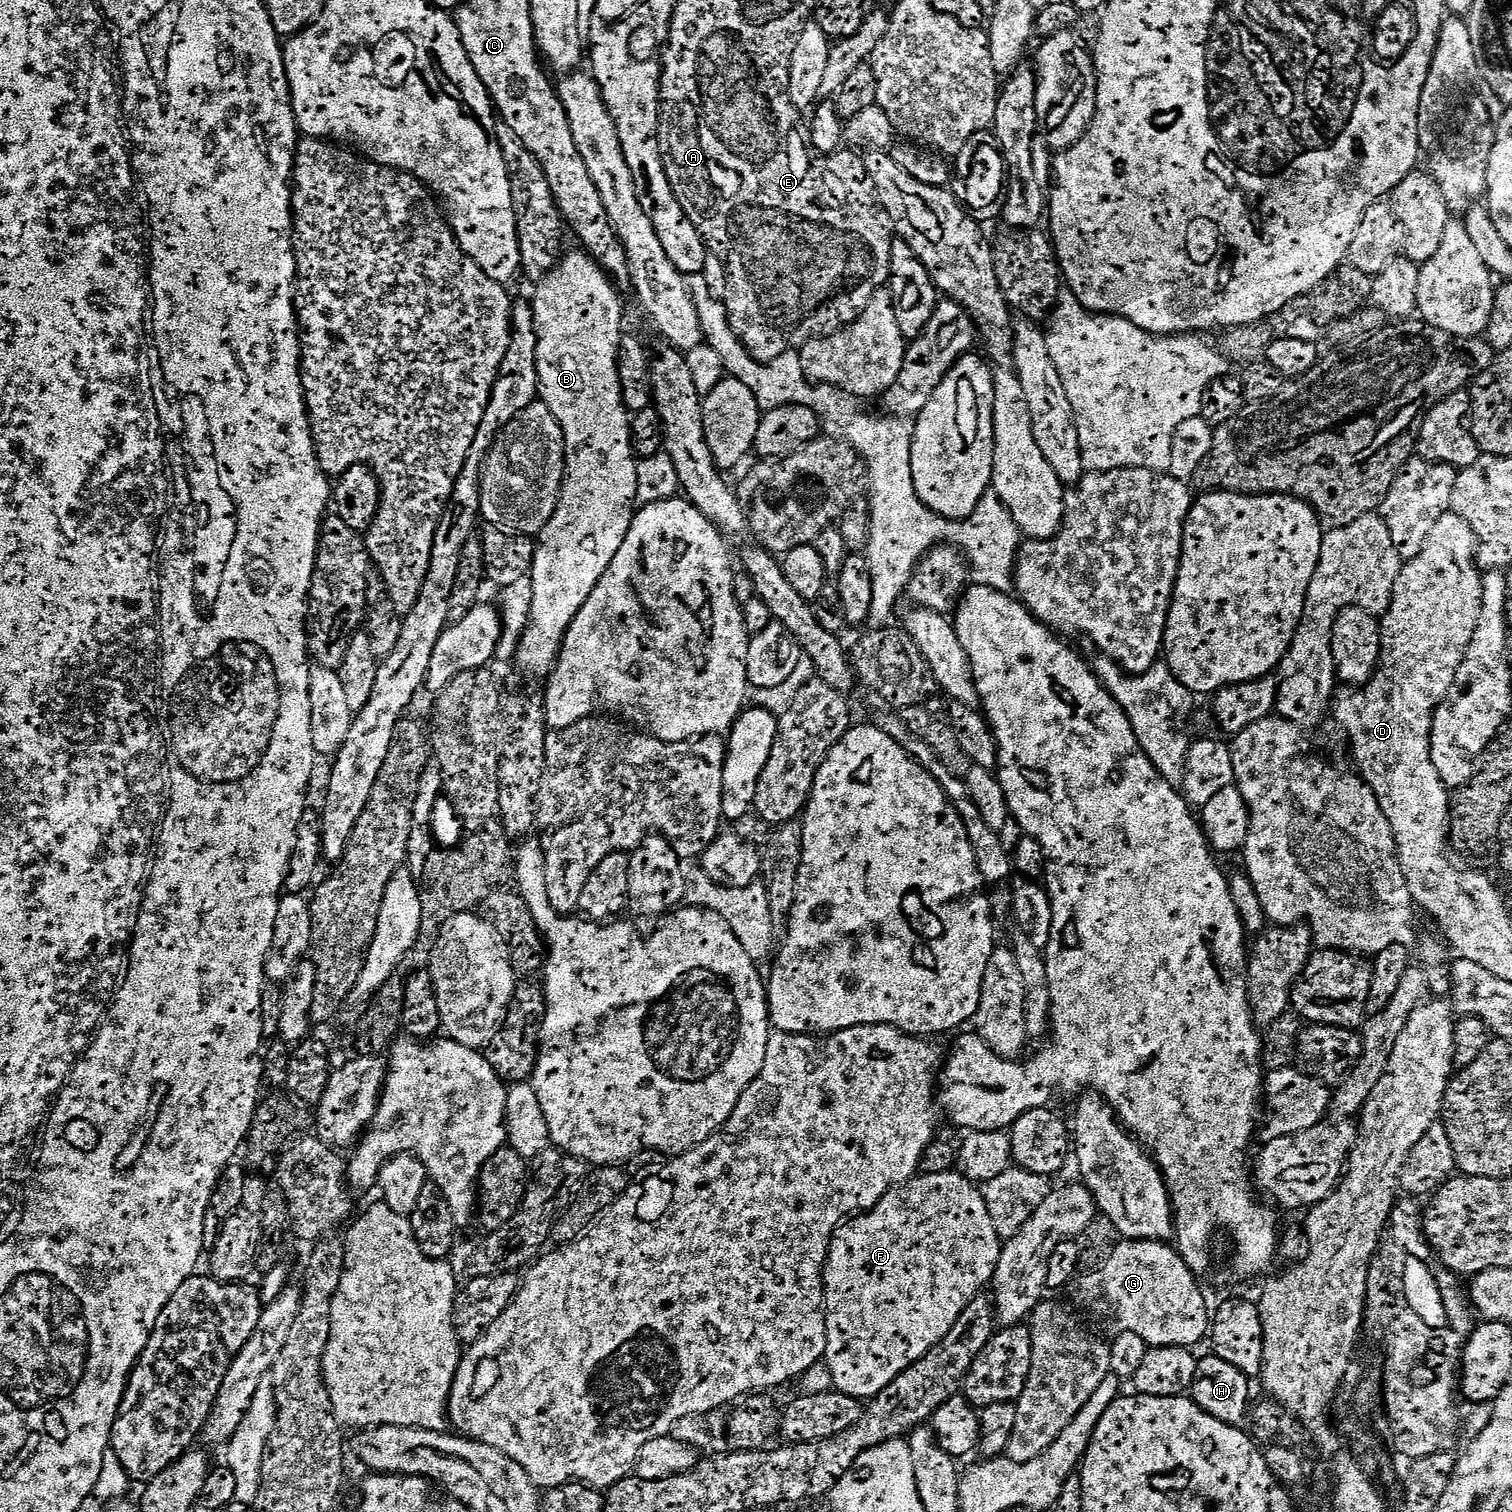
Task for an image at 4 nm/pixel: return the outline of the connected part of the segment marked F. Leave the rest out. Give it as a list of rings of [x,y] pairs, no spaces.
[[[959,1170],[951,1171],[932,1172],[929,1176],[920,1174],[908,1183],[892,1188],[873,1208],[841,1224],[832,1235],[828,1260],[824,1263],[824,1321],[828,1331],[824,1360],[828,1364],[829,1374],[832,1375],[831,1387],[835,1391],[864,1402],[886,1390],[886,1386],[890,1386],[894,1378],[898,1378],[908,1367],[918,1362],[931,1348],[938,1346],[938,1342],[942,1342],[942,1338],[950,1334],[950,1326],[958,1322],[962,1310],[966,1310],[966,1306],[970,1306],[970,1302],[974,1302],[974,1298],[991,1285],[1000,1257],[1001,1238],[994,1230],[994,1222],[990,1222],[990,1210],[986,1210],[983,1191],[971,1180],[967,1180]]]

